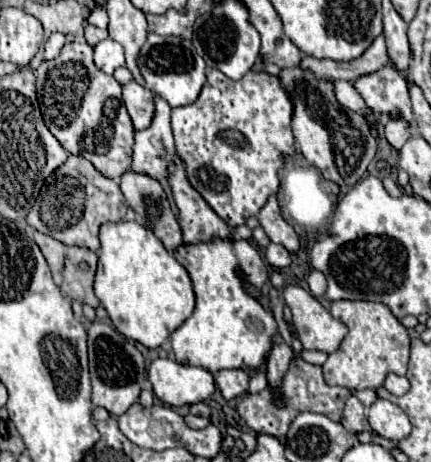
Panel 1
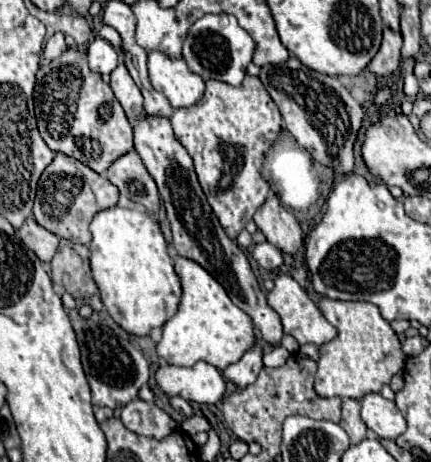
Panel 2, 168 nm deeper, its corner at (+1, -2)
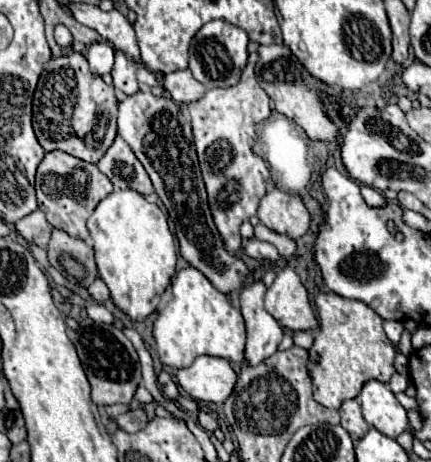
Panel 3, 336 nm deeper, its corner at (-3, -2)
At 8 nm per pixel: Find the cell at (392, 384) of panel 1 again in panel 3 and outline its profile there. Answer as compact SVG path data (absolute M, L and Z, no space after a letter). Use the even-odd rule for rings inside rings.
M393 373L387 385L389 385L389 389L391 389L393 393L401 393L401 391L405 391L405 389L407 389L407 375Z

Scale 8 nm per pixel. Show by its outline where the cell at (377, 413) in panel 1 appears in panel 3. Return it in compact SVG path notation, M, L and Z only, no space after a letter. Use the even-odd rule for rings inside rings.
M367 381L357 397L365 421L387 437L399 437L407 425L407 411L395 399L393 391L381 381Z

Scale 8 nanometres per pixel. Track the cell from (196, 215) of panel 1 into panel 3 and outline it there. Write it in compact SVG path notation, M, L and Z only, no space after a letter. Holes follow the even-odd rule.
M141 89L133 95L119 95L117 133L127 141L135 157L143 163L153 181L155 193L167 207L169 217L175 223L181 257L199 269L219 291L229 293L233 289L241 289L247 267L241 259L223 249L223 239L213 225L189 117L181 113L179 105L171 97L157 97L151 91ZM153 135L157 135L157 139L153 139Z

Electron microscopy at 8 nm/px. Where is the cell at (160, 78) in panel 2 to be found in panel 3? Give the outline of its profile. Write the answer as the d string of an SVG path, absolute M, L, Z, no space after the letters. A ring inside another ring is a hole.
M189 69L175 71L163 77L163 87L171 93L175 103L191 103L205 95L205 87L191 77Z

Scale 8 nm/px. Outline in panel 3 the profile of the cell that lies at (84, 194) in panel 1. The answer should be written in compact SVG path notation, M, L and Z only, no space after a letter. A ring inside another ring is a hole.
M49 151L45 153L43 161L37 167L35 191L37 191L39 209L47 215L47 221L55 229L61 229L79 239L87 239L89 237L87 219L97 207L97 203L113 191L113 185L97 169L97 165L79 161L77 157L71 157L63 151Z

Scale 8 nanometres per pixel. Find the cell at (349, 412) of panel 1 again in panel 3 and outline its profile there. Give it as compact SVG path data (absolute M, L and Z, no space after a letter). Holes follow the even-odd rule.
M357 399L345 401L339 407L339 413L341 413L341 427L351 435L353 441L361 439L369 431L369 425L361 415L361 405L359 405Z

